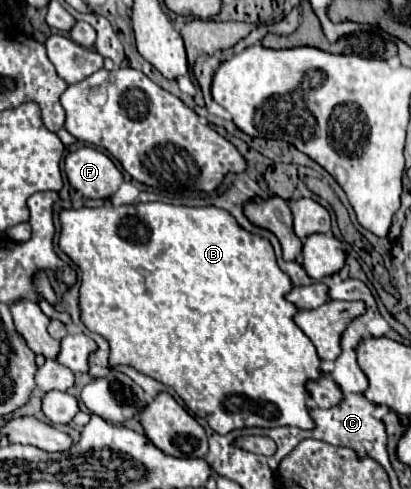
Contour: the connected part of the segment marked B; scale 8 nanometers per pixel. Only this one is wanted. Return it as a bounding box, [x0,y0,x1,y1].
[59,202,321,434]

